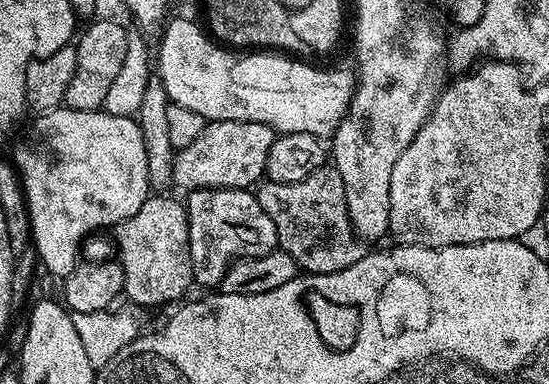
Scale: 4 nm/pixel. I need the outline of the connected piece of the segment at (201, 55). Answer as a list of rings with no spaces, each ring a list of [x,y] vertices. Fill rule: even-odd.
[[[185,17],[171,21],[164,26],[161,50],[155,53],[155,69],[172,104],[187,107],[187,111],[199,111],[206,122],[246,121],[273,125],[276,117],[284,115],[285,81],[277,77],[276,52],[249,51],[238,55],[232,48],[210,39],[200,24],[197,26]]]

